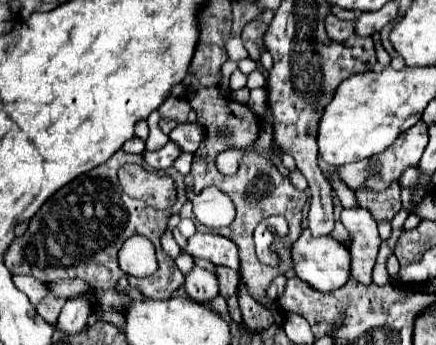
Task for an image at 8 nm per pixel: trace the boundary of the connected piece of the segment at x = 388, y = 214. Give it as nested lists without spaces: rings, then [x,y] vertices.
[[[393,181],[383,191],[359,187],[355,189],[355,199],[359,207],[371,211],[375,221],[391,221],[401,209],[401,187],[399,181]]]

